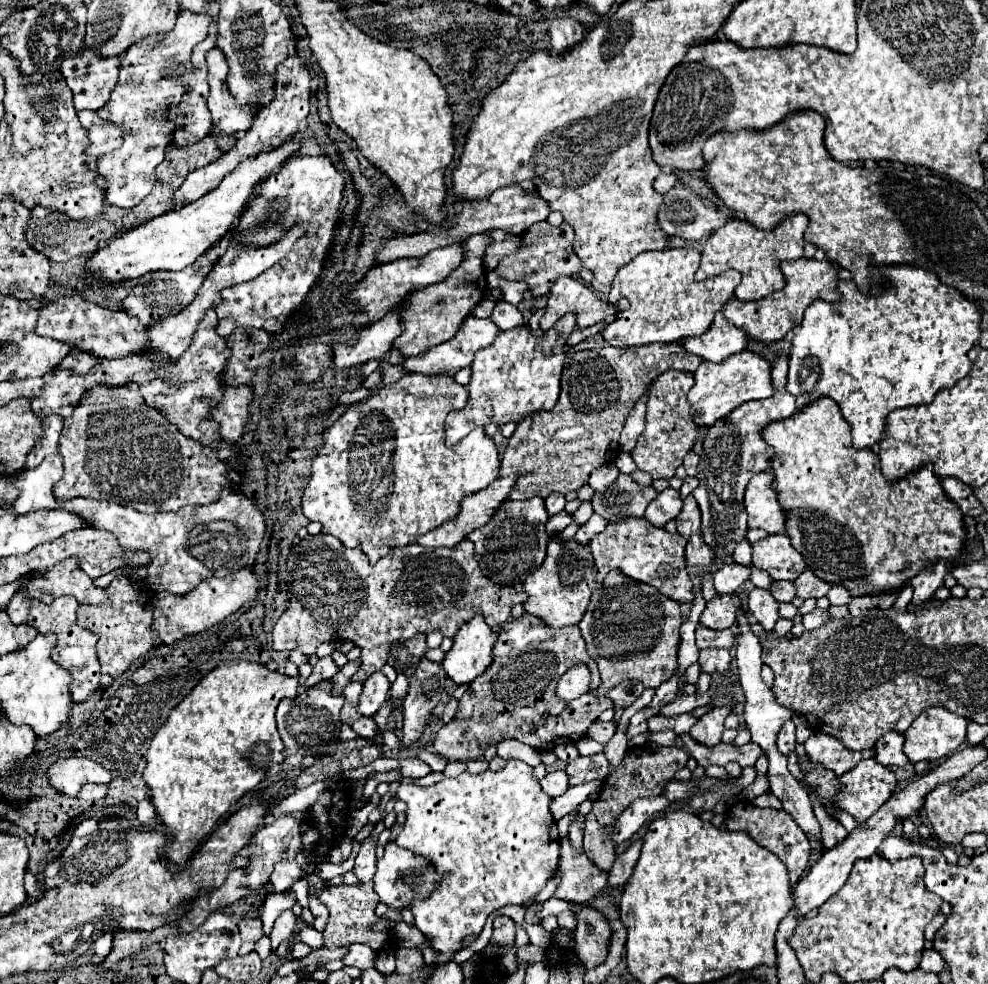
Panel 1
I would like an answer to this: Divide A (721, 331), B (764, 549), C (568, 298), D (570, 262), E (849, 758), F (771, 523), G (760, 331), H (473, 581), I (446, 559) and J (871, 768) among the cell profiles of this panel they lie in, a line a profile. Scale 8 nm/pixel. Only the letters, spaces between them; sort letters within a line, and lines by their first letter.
A
B
C
D
E
F
G
H I
J

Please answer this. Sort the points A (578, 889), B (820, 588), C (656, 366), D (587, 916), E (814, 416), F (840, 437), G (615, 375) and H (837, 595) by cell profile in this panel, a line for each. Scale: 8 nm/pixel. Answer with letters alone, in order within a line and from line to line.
A
B
C G
D
E F
H

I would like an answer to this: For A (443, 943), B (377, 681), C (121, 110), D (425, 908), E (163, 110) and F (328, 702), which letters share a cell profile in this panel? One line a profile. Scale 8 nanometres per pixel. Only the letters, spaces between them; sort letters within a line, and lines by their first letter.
A D
B
C E
F

